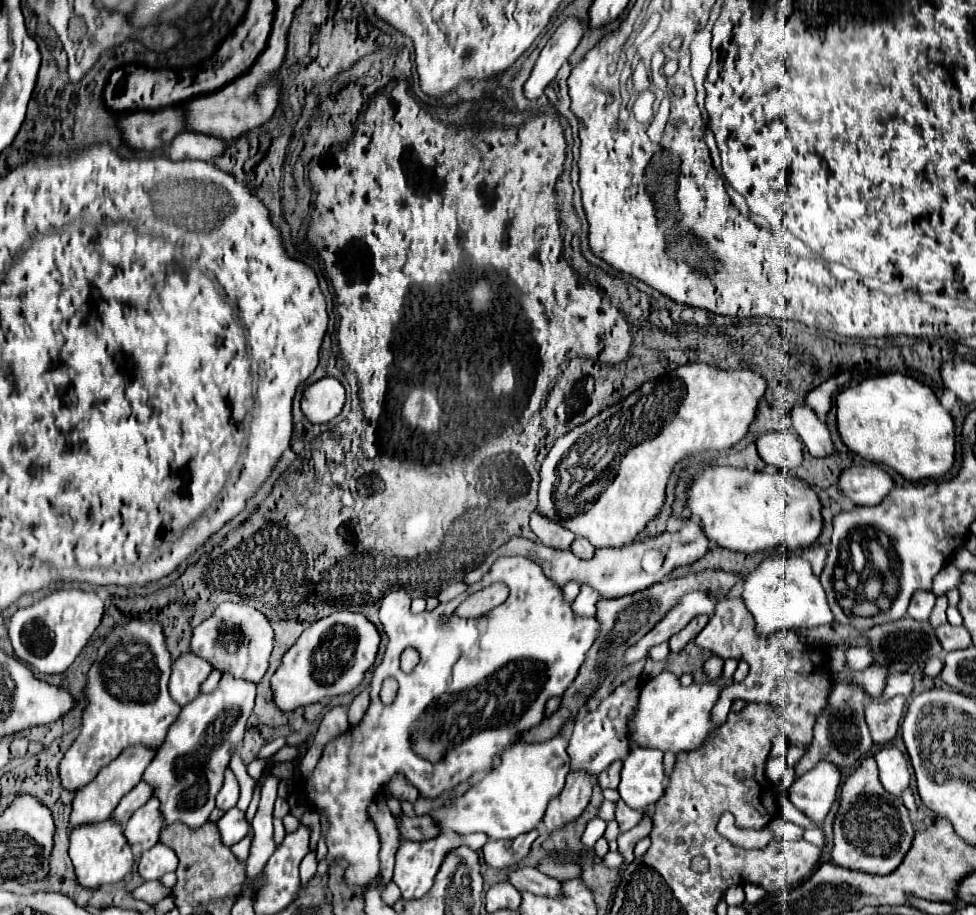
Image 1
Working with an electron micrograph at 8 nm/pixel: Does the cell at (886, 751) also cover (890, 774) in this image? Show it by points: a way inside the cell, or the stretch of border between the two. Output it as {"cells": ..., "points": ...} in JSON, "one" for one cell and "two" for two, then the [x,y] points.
{"cells":"one","points":[[886,763]]}

